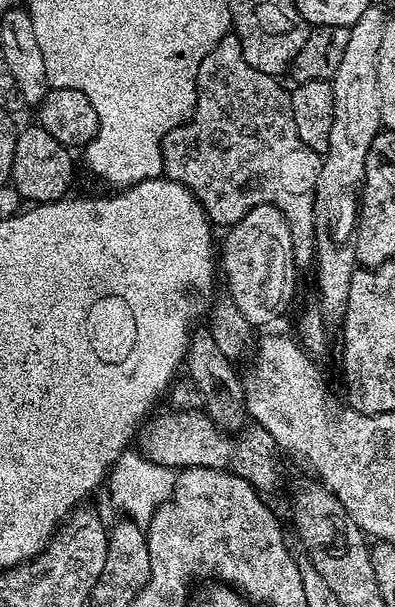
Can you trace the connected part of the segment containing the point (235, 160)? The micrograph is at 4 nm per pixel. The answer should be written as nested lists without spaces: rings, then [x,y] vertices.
[[[237,36],[222,37],[219,45],[203,57],[197,74],[197,104],[193,116],[181,127],[171,129],[161,142],[164,178],[183,185],[199,201],[214,225],[232,225],[251,213],[255,205],[275,205],[291,225],[291,243],[295,249],[295,265],[312,268],[317,250],[317,234],[313,232],[313,192],[317,190],[322,156],[316,155],[295,133],[295,117],[291,113],[291,94],[280,78],[259,73],[247,65]]]

